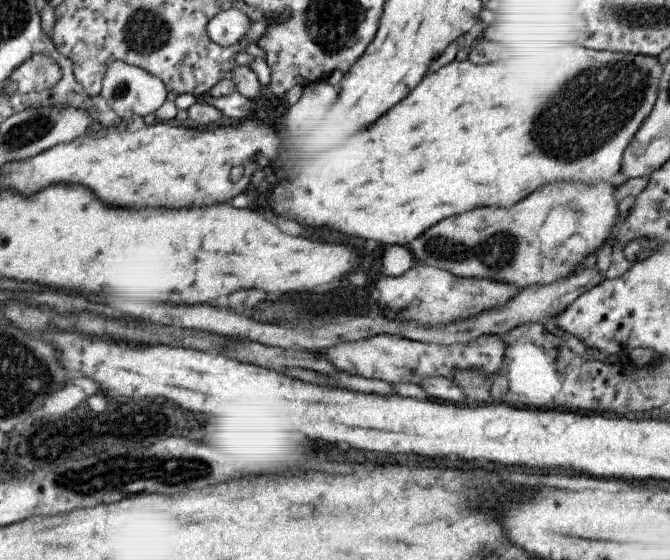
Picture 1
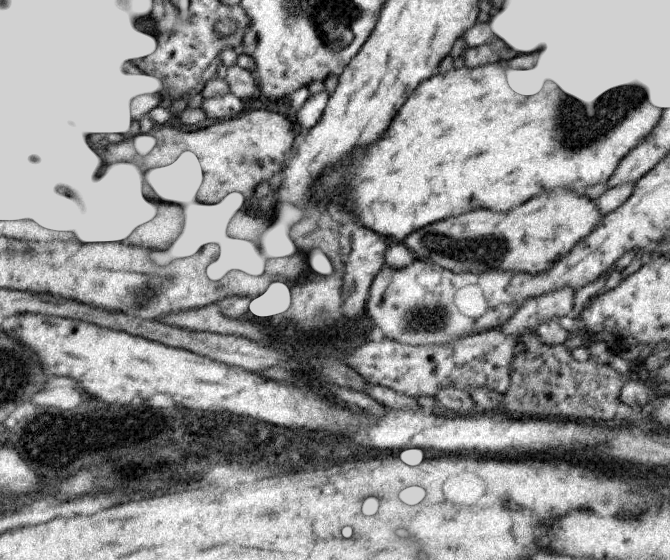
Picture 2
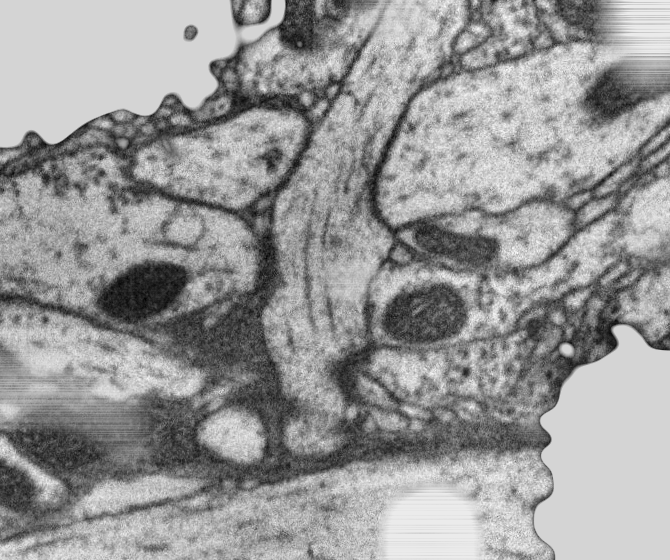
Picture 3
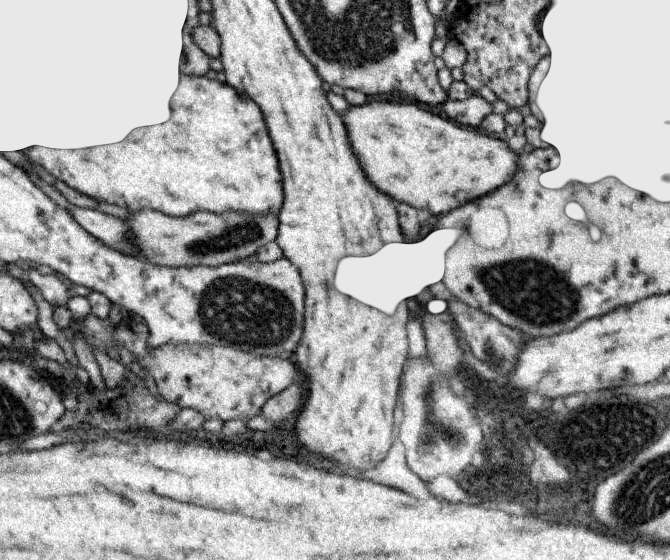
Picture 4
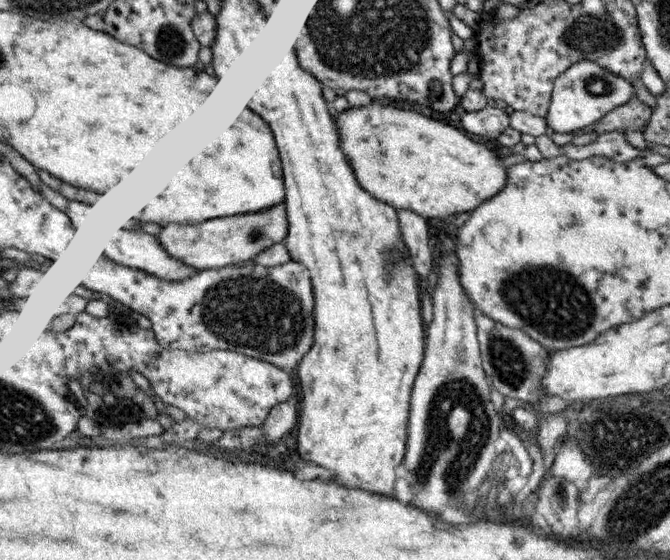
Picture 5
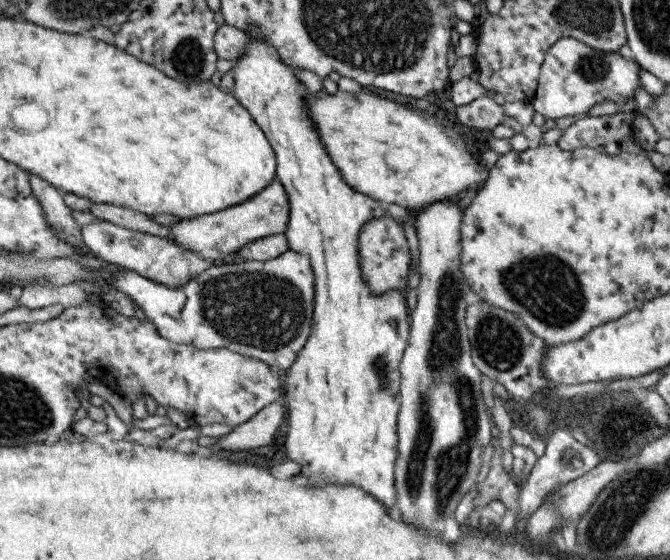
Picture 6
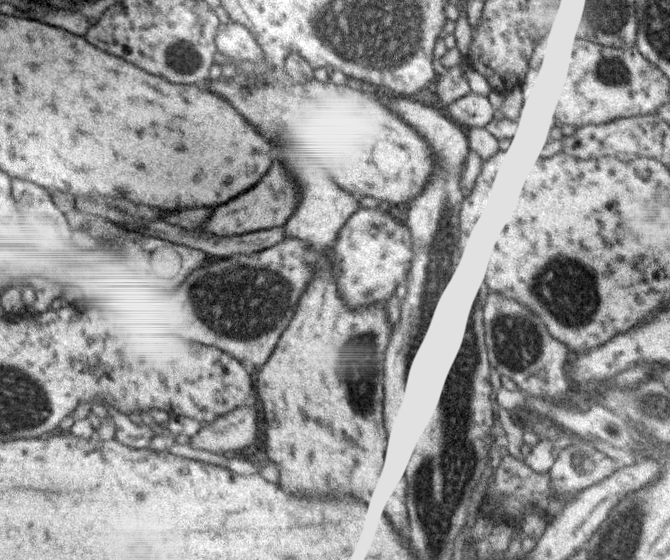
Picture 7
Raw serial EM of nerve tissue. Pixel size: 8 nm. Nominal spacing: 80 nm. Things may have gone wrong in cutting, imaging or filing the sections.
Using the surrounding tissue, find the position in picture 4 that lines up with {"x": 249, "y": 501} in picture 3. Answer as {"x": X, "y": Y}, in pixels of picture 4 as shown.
{"x": 420, "y": 501}

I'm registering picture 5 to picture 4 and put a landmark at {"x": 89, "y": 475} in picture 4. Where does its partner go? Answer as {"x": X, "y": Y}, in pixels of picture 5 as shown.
{"x": 96, "y": 481}

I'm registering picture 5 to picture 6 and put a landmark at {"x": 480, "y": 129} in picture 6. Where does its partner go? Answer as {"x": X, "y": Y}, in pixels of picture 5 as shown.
{"x": 490, "y": 138}

